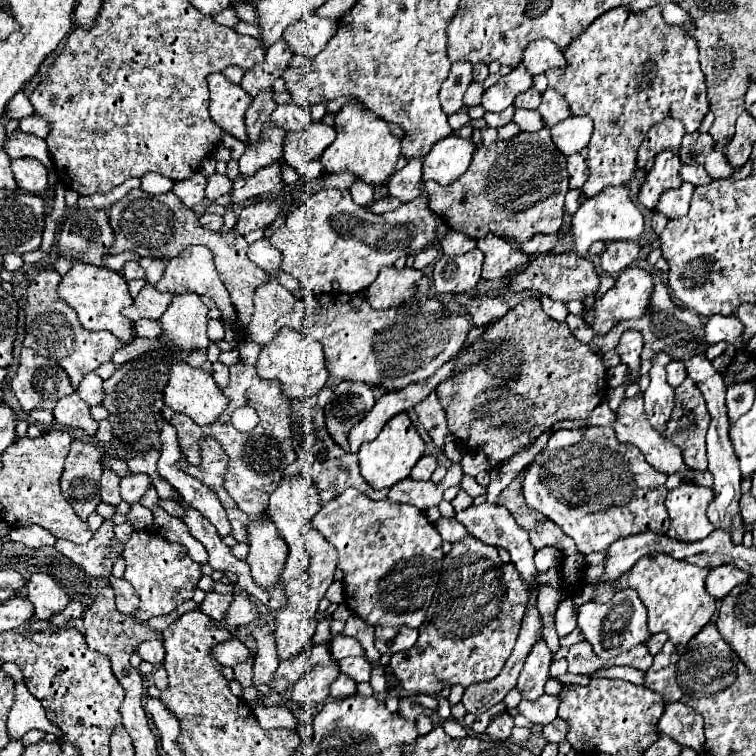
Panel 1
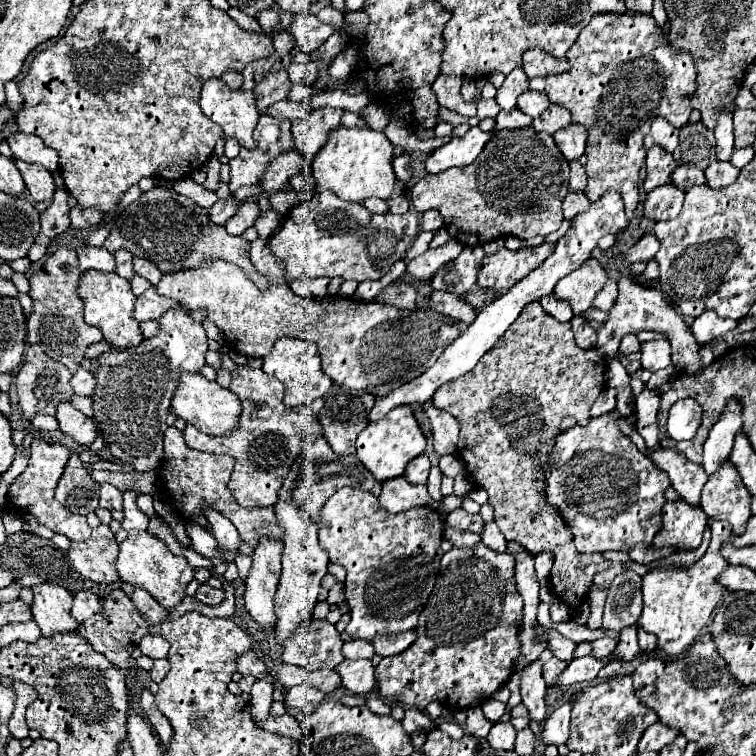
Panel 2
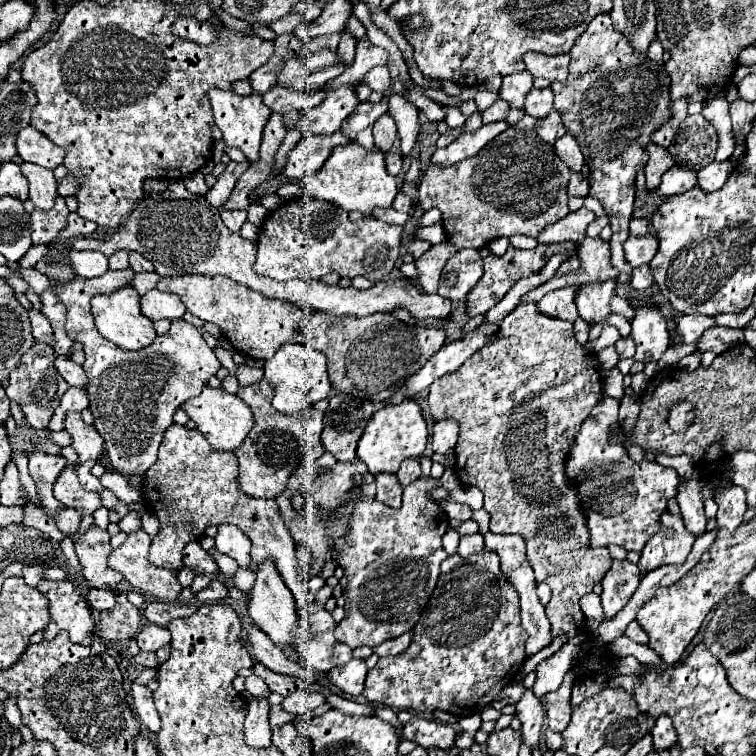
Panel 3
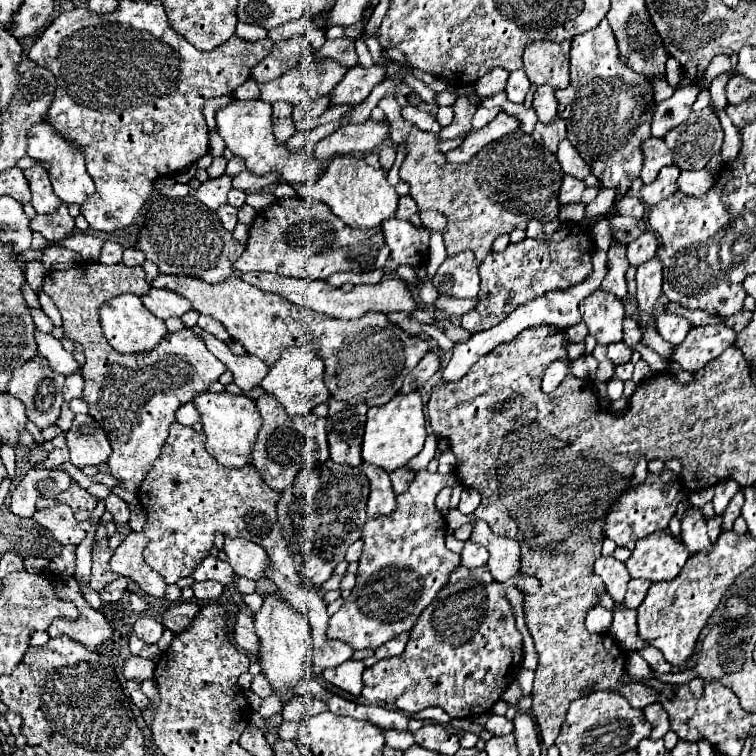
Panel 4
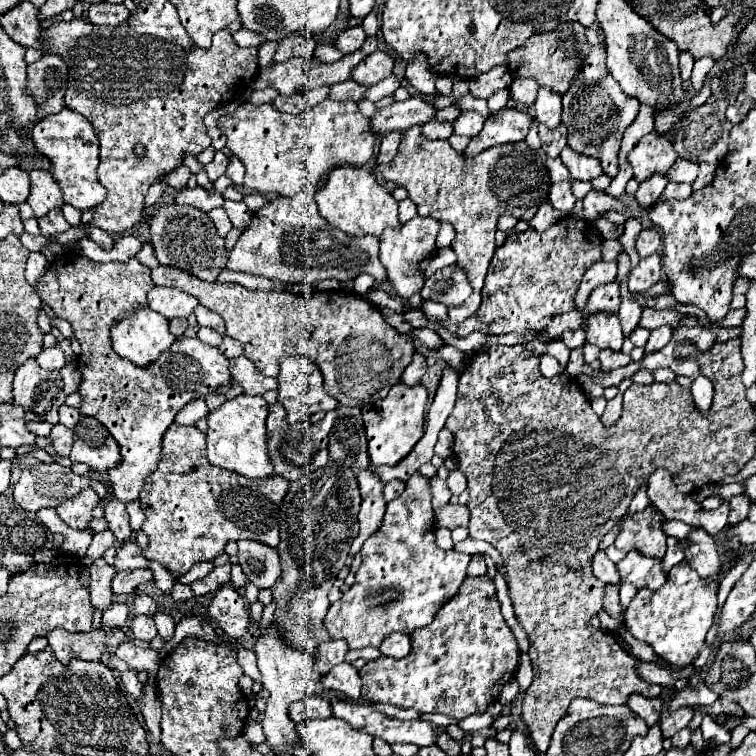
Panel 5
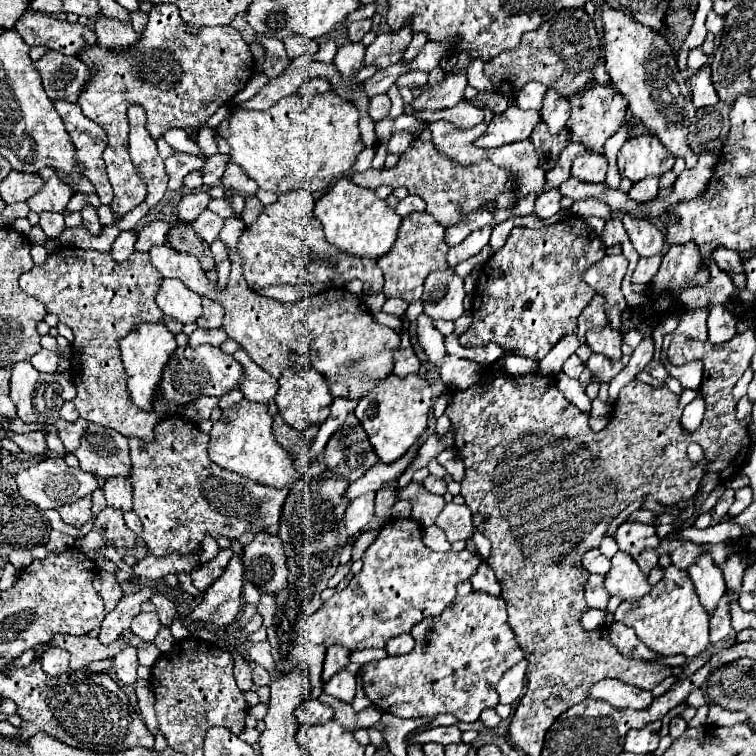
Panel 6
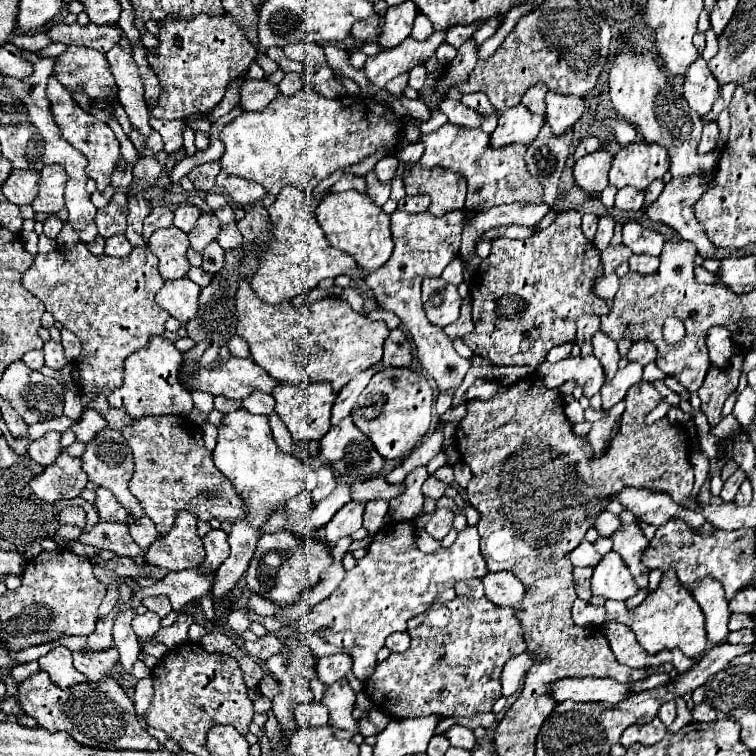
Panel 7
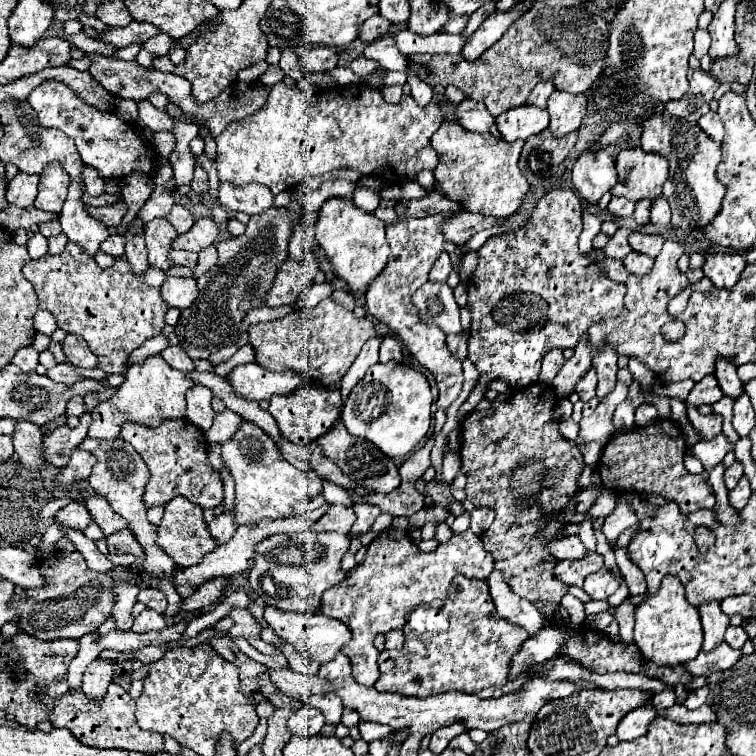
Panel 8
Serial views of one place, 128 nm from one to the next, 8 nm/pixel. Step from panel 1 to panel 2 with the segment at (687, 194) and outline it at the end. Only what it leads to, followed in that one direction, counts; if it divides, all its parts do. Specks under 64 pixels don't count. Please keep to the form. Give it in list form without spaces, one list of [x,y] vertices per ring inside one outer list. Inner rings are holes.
[[[660,186],[648,192],[644,200],[644,216],[650,220],[672,220],[680,214],[684,202],[684,192],[676,186]]]

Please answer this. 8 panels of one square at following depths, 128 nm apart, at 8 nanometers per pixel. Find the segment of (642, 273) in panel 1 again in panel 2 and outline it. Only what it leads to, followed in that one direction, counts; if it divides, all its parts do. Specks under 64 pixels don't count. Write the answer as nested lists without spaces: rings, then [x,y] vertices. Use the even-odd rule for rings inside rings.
[[[626,274],[618,280],[618,298],[616,298],[614,306],[610,308],[608,316],[610,318],[604,322],[604,328],[598,332],[598,346],[596,348],[600,350],[602,356],[612,358],[618,350],[622,336],[648,328],[648,330],[666,334],[666,338],[670,340],[670,346],[672,346],[672,364],[678,370],[684,370],[688,374],[696,374],[702,368],[700,354],[698,354],[700,344],[694,340],[694,336],[692,336],[688,324],[682,320],[682,316],[670,306],[670,302],[664,300],[660,290],[650,288],[650,286],[642,286],[632,276]]]

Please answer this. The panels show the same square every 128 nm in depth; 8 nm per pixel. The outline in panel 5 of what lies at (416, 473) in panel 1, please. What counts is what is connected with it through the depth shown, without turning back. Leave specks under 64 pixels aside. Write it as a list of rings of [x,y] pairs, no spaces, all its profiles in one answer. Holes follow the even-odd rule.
[[[392,480],[392,482],[388,482],[388,484],[384,486],[384,500],[390,502],[392,498],[398,498],[398,496],[404,492],[404,488],[406,488],[406,484],[400,482],[400,480]]]

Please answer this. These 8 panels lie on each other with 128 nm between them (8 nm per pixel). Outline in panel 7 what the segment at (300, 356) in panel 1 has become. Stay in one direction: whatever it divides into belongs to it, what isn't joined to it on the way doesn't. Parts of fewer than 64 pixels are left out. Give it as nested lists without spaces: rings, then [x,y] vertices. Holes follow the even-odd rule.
[[[310,382],[304,386],[278,384],[272,396],[276,400],[276,414],[282,418],[282,422],[290,430],[294,442],[318,440],[330,430],[330,410],[336,400],[336,392],[330,388],[328,382]]]

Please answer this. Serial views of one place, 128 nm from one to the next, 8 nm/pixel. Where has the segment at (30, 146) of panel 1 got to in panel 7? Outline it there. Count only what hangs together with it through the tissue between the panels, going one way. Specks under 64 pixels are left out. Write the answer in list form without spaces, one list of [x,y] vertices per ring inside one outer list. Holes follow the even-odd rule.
[[[50,76],[48,78],[48,100],[52,104],[52,116],[54,116],[54,122],[58,124],[62,136],[76,148],[80,150],[86,158],[88,158],[88,166],[86,166],[86,174],[96,180],[98,188],[104,190],[108,184],[110,184],[110,176],[112,172],[116,170],[118,166],[118,160],[120,160],[120,144],[118,144],[118,138],[116,134],[112,132],[112,128],[100,120],[94,120],[92,114],[84,112],[72,98],[72,94],[54,78]]]

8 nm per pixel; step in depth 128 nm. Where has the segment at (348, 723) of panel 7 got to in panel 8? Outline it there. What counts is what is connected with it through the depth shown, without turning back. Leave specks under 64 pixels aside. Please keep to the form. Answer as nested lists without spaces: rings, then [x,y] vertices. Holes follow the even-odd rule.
[[[326,692],[326,694],[316,694],[316,696],[310,696],[306,700],[306,704],[318,708],[322,714],[324,714],[324,720],[328,724],[338,724],[340,722],[340,716],[342,716],[342,700],[332,694],[332,692]]]

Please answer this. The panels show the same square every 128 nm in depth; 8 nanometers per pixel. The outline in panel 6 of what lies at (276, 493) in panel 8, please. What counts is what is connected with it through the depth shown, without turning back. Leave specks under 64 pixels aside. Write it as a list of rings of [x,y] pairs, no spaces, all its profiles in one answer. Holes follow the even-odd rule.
[[[242,400],[240,404],[222,410],[222,418],[214,422],[210,432],[210,446],[208,456],[214,464],[236,472],[256,484],[282,488],[292,486],[296,480],[302,478],[302,474],[296,470],[296,464],[292,456],[276,442],[272,434],[272,416],[268,414],[268,406],[254,404],[248,400]],[[234,554],[228,562],[228,570],[206,590],[202,604],[188,616],[190,622],[214,622],[216,626],[232,624],[240,614],[240,594],[244,580],[242,554]]]

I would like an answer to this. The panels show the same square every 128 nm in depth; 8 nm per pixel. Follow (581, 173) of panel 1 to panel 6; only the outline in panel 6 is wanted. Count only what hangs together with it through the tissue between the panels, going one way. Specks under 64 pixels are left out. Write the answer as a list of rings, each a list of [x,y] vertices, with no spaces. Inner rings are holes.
[[[548,192],[548,194],[542,194],[542,196],[538,196],[536,198],[536,202],[534,202],[534,214],[538,216],[538,218],[542,218],[542,220],[546,220],[546,218],[552,218],[554,214],[558,214],[560,212],[560,194],[558,192]]]

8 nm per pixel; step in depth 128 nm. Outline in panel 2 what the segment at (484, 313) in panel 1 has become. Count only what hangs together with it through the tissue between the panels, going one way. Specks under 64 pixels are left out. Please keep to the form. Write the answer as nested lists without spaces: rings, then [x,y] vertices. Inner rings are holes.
[[[432,292],[430,300],[428,300],[428,308],[434,312],[440,312],[444,316],[450,316],[458,322],[466,322],[466,324],[474,322],[474,318],[476,318],[474,308],[450,292]]]

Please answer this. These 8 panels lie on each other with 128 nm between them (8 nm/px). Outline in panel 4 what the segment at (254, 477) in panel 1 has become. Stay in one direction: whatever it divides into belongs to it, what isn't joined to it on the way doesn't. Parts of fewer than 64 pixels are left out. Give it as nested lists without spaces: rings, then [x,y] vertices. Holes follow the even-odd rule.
[[[270,394],[256,400],[256,406],[262,416],[262,428],[258,440],[252,448],[252,464],[262,474],[264,482],[274,490],[286,490],[294,484],[294,478],[300,470],[308,466],[320,466],[328,460],[328,442],[326,442],[326,418],[318,418],[314,412],[304,416],[290,418],[284,414],[284,408]]]

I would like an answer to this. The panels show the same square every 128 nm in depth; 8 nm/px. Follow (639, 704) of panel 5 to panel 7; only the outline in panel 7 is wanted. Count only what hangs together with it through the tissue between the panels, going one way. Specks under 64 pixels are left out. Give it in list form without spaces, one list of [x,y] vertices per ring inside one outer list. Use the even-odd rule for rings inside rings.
[[[562,678],[560,682],[552,682],[552,690],[548,696],[556,698],[556,702],[572,700],[572,702],[620,702],[630,696],[626,684],[620,684],[612,678]]]

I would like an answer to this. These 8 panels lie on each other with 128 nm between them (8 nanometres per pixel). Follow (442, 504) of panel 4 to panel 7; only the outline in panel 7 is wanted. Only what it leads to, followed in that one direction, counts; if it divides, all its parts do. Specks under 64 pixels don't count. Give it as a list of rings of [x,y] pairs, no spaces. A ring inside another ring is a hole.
[[[428,476],[428,480],[422,484],[424,498],[434,498],[436,500],[436,498],[440,498],[444,494],[444,490],[446,490],[446,484],[436,480],[434,476]]]

